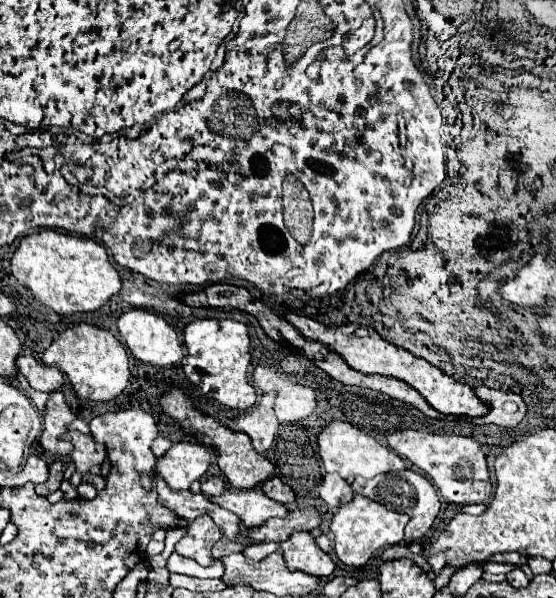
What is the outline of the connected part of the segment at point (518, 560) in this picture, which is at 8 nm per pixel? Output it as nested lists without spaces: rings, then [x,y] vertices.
[[[517,552],[510,553],[498,553],[490,559],[493,562],[501,562],[506,564],[511,564],[515,567],[521,567],[527,564],[527,557]]]

